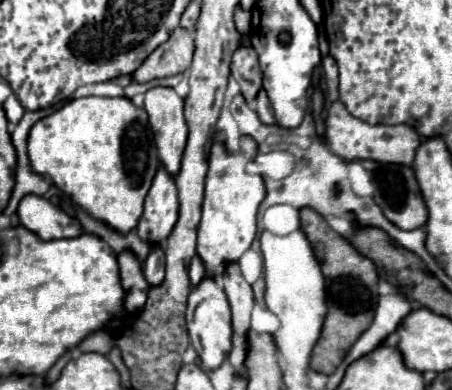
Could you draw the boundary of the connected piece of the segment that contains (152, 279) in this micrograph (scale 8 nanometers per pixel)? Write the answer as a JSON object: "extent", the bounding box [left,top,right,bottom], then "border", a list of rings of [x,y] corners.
{"extent":[144,246,164,286],"border":[[[152,246],[146,262],[144,262],[144,276],[148,284],[156,286],[164,280],[164,250],[162,246]]]}

